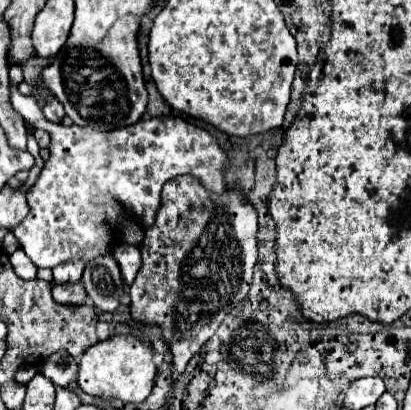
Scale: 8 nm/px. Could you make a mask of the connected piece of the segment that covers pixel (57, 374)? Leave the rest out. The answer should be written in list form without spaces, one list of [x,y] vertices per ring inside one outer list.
[[[58,351],[56,355],[50,355],[44,363],[42,363],[42,371],[40,371],[44,377],[48,377],[54,387],[66,387],[74,375],[78,373],[78,365],[74,363],[74,357],[64,353],[64,351]]]

